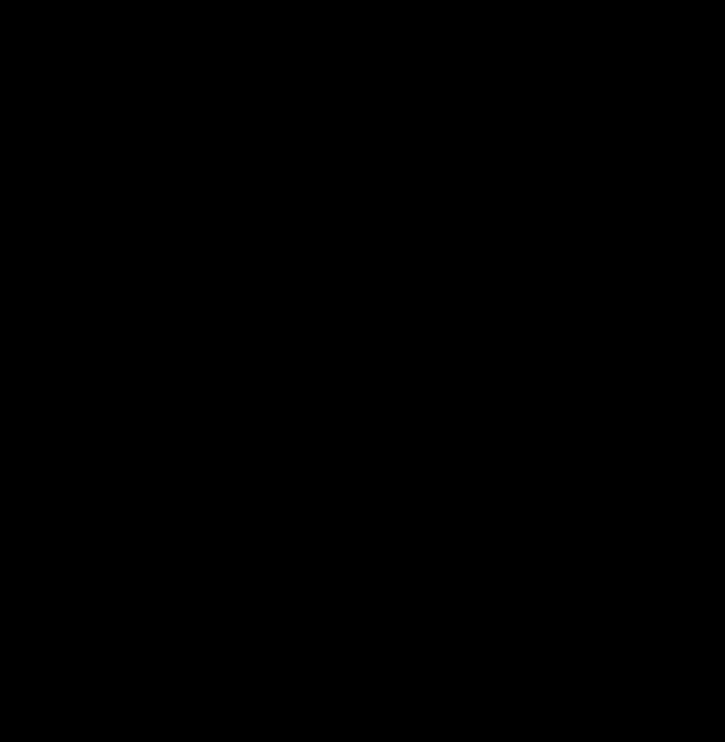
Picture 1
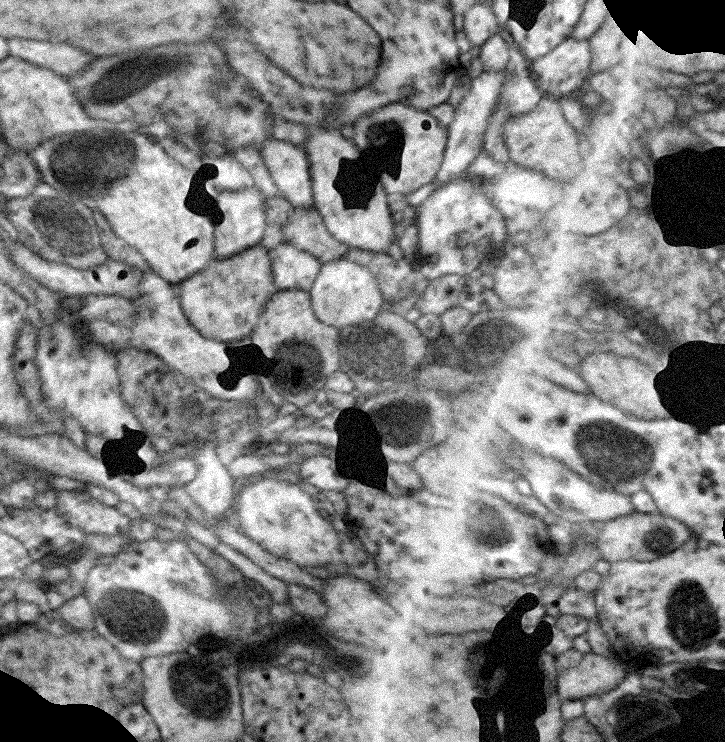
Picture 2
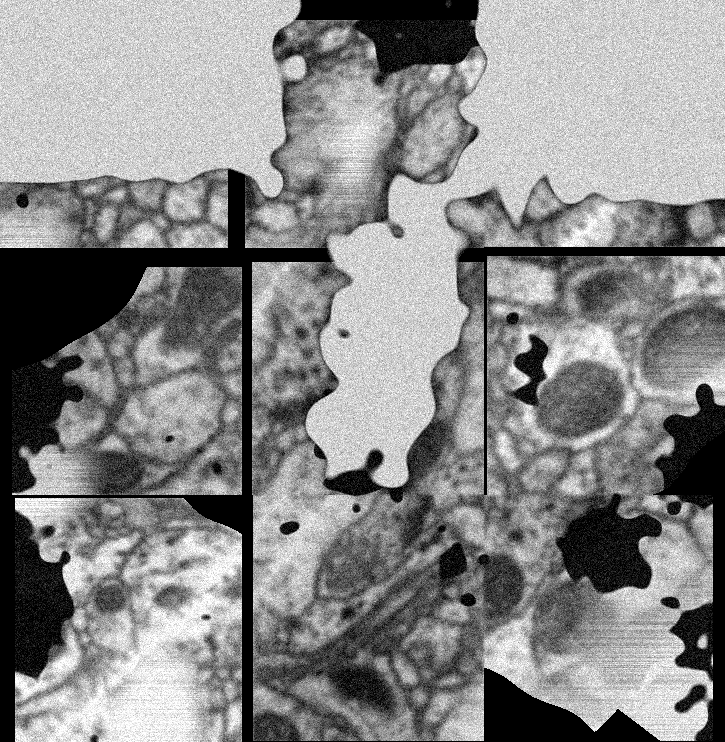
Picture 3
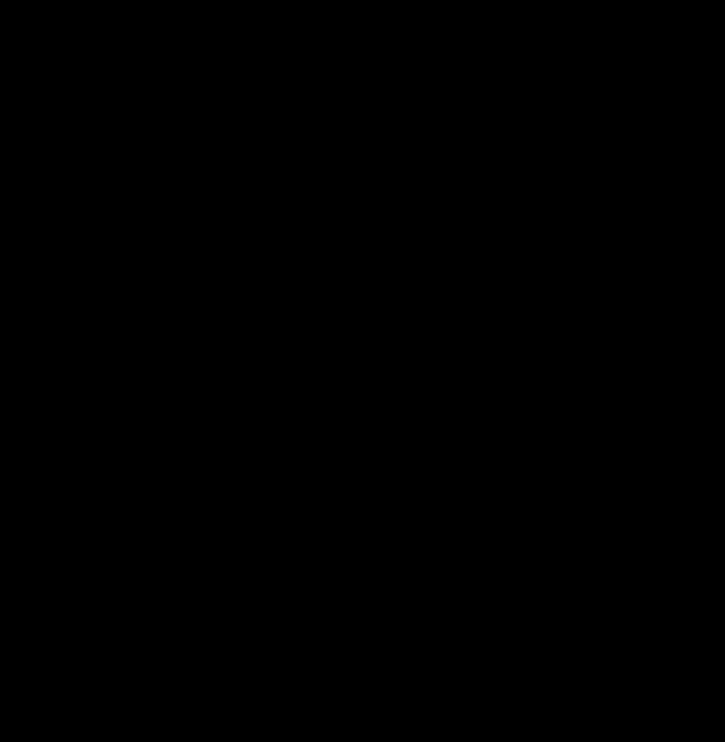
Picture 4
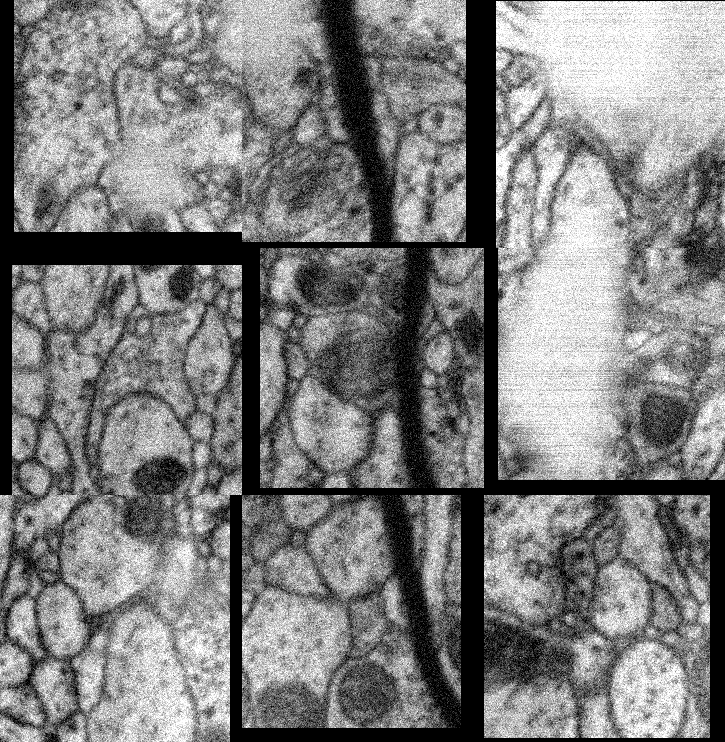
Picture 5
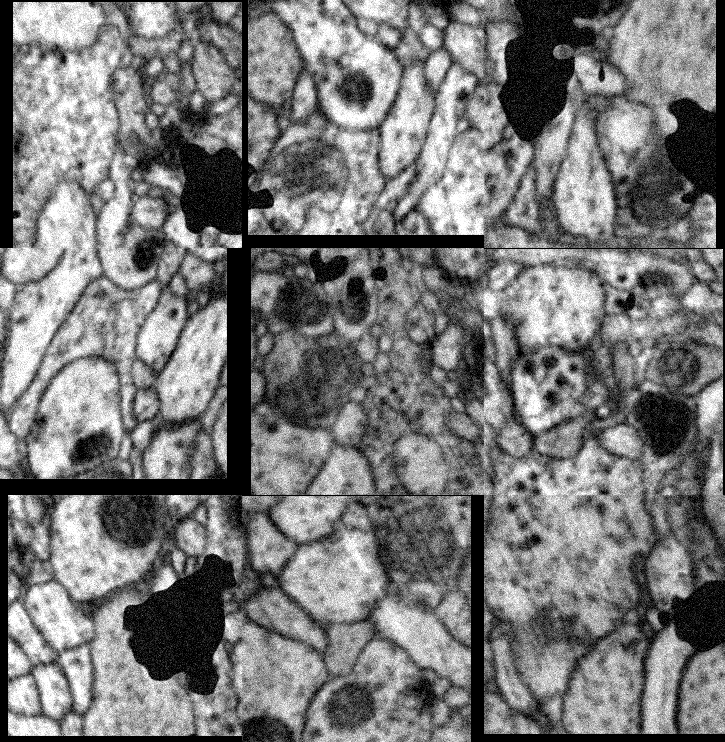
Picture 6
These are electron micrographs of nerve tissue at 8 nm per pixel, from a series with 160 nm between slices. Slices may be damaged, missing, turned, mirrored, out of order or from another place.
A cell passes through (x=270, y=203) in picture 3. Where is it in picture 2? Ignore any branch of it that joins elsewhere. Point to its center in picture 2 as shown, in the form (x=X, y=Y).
(x=513, y=277)

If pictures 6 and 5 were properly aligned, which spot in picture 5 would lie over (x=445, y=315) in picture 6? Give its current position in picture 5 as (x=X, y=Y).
(x=432, y=311)

